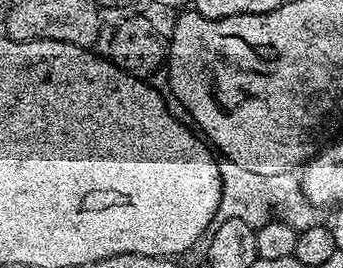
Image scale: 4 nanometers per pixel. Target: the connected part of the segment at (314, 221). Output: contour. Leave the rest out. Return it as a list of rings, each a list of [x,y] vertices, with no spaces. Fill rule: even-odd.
[[[233,164],[221,165],[221,200],[217,217],[220,220],[241,220],[249,227],[258,229],[273,219],[274,210],[279,221],[296,231],[323,225],[326,220],[325,216],[322,216],[323,211],[307,201],[297,187],[288,188],[285,182],[286,180],[280,176],[261,175]]]

